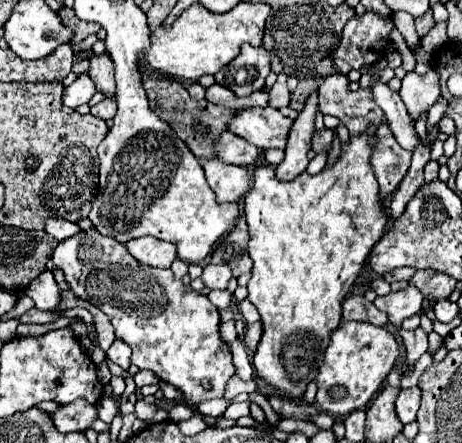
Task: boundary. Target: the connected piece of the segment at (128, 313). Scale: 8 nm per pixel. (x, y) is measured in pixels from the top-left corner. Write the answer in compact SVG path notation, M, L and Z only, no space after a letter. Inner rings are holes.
M95 229L81 231L75 237L69 237L57 245L53 251L53 263L65 273L67 283L79 295L81 299L91 301L97 305L103 313L109 315L115 335L123 339L131 349L131 363L139 369L153 371L161 381L175 385L183 395L185 403L189 407L197 407L201 401L207 399L219 399L225 393L227 381L235 375L235 367L231 361L229 345L219 339L219 311L209 301L207 295L201 295L199 291L193 291L189 285L183 285L183 281L175 279L171 269L157 269L149 265L141 265L123 243L103 237ZM203 379L209 379L211 389L205 389L201 385Z

